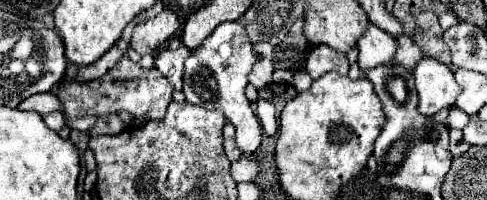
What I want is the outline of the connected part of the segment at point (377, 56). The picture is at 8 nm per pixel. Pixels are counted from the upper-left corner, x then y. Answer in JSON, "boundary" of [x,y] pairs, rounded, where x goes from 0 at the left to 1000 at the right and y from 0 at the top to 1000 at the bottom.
{"boundary":[[[756,120],[752,160],[735,200],[735,320],[743,350],[760,350],[780,320],[801,320],[813,260],[813,190],[793,170],[768,120]]]}

